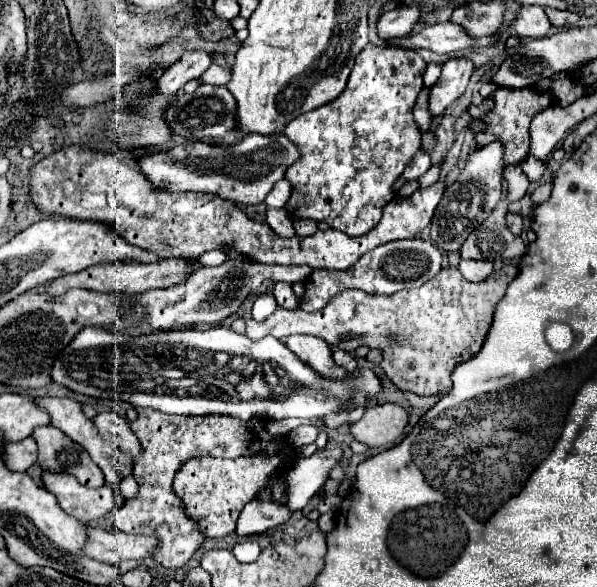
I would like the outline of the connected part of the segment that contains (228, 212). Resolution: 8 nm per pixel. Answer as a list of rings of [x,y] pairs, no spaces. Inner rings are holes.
[[[65,148],[59,150],[47,158],[43,158],[39,164],[31,168],[31,200],[37,204],[39,210],[51,212],[57,216],[77,218],[77,220],[89,220],[89,222],[101,222],[111,226],[121,238],[125,238],[129,244],[145,248],[155,252],[159,258],[199,258],[209,250],[209,244],[217,250],[235,250],[241,256],[253,260],[253,262],[265,262],[265,264],[307,264],[311,268],[327,268],[327,270],[347,270],[351,268],[365,252],[369,252],[375,246],[403,240],[403,238],[415,238],[429,222],[431,216],[445,192],[445,180],[439,180],[431,184],[429,188],[419,188],[411,196],[395,196],[385,208],[381,222],[369,230],[367,234],[359,238],[349,238],[343,232],[337,232],[333,228],[321,232],[317,230],[313,236],[301,238],[293,236],[295,228],[291,218],[285,210],[267,208],[265,222],[277,232],[273,232],[265,222],[257,222],[249,218],[241,208],[235,204],[229,204],[227,200],[221,200],[219,196],[209,196],[203,192],[169,192],[163,188],[155,188],[145,174],[133,164],[119,160],[117,154],[99,154],[91,150],[79,150],[79,148]]]

